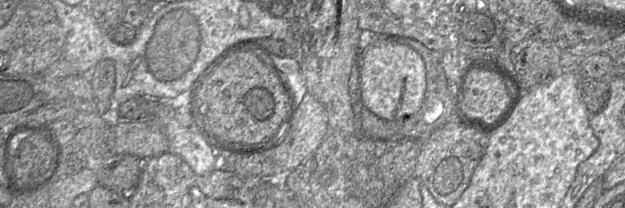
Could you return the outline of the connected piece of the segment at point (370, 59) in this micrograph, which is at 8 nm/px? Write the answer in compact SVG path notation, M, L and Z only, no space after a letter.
M385 38L364 47L359 56L362 103L386 120L405 119L422 106L426 92L426 67L421 55L397 38Z

